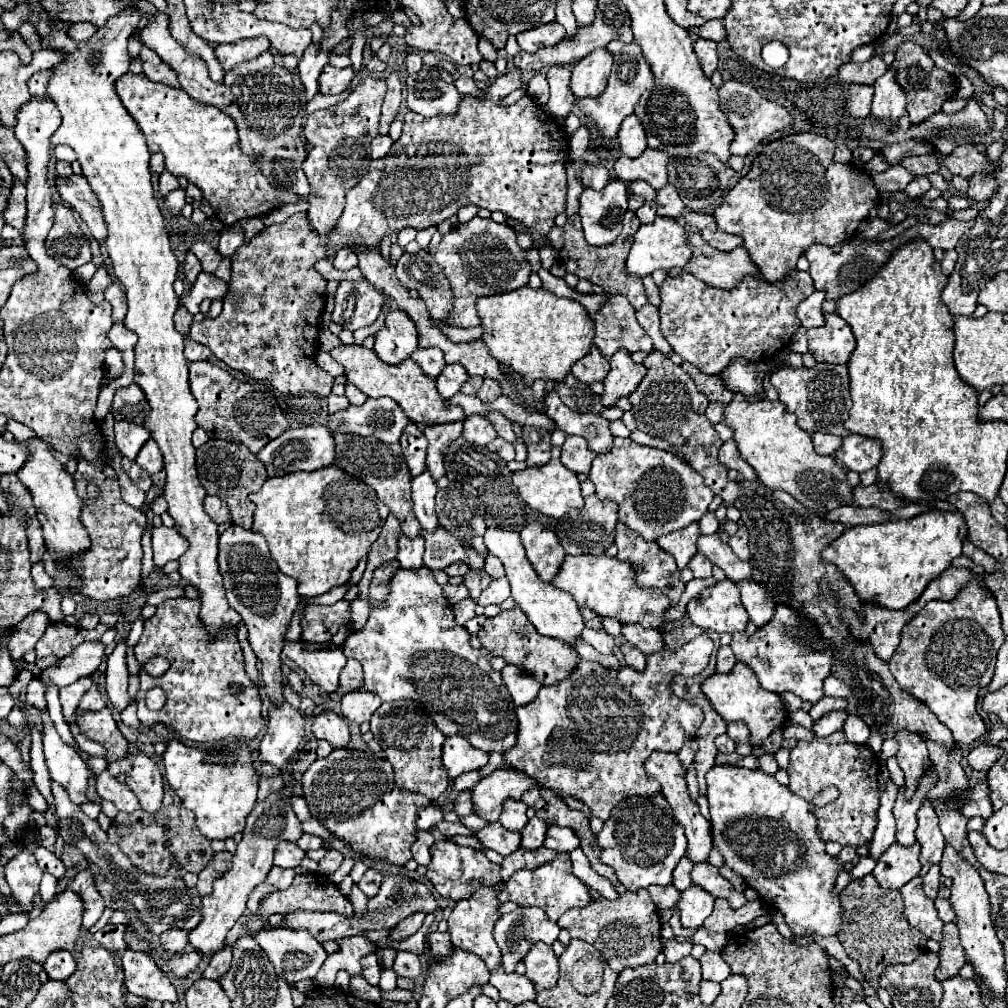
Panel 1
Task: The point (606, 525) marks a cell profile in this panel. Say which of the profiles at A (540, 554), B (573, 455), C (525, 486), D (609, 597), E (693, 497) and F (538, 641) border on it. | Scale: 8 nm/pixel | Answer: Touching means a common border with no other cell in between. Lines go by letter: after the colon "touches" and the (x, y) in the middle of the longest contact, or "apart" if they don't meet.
A: touches (559, 542)
B: apart
C: touches (573, 509)
D: touches (585, 554)
E: touches (611, 500)
F: apart

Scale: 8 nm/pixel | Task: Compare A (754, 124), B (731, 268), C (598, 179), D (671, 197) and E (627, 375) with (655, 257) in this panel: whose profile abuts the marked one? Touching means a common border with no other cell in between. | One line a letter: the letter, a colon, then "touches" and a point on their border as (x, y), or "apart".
A: apart
B: touches (689, 246)
C: apart
D: touches (669, 217)
E: apart

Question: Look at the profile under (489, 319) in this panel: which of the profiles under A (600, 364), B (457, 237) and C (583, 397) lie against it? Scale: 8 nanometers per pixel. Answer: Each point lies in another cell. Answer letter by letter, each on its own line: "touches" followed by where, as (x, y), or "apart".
A: touches (579, 359)
B: touches (491, 295)
C: touches (563, 379)

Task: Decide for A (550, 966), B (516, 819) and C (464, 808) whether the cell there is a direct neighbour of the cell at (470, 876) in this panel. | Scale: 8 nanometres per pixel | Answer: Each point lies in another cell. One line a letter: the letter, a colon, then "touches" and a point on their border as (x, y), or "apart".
A: apart
B: apart
C: apart

